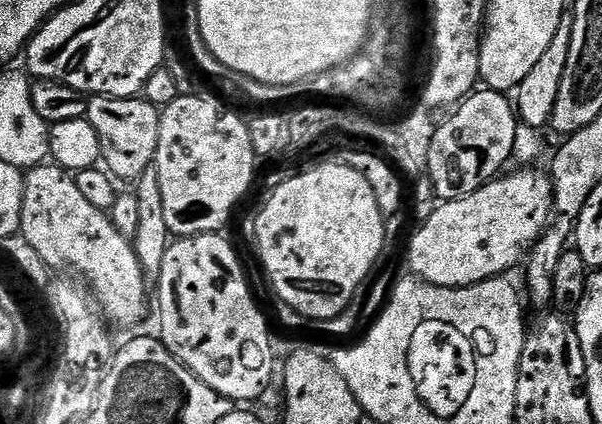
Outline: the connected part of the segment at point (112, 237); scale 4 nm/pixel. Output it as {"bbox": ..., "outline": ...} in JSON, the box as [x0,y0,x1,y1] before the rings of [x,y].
{"bbox":[19,164,151,327],"outline":[[[42,164],[32,167],[25,174],[25,195],[19,234],[39,252],[46,267],[66,266],[77,274],[85,274],[84,281],[91,287],[102,315],[114,327],[137,326],[148,316],[149,306],[151,310],[151,286],[139,264],[139,256],[135,256],[131,239],[123,236],[119,228],[115,228],[106,211],[95,208],[95,204],[89,203],[83,197],[83,192],[79,192],[77,179],[70,171],[63,170],[56,164]]]}

